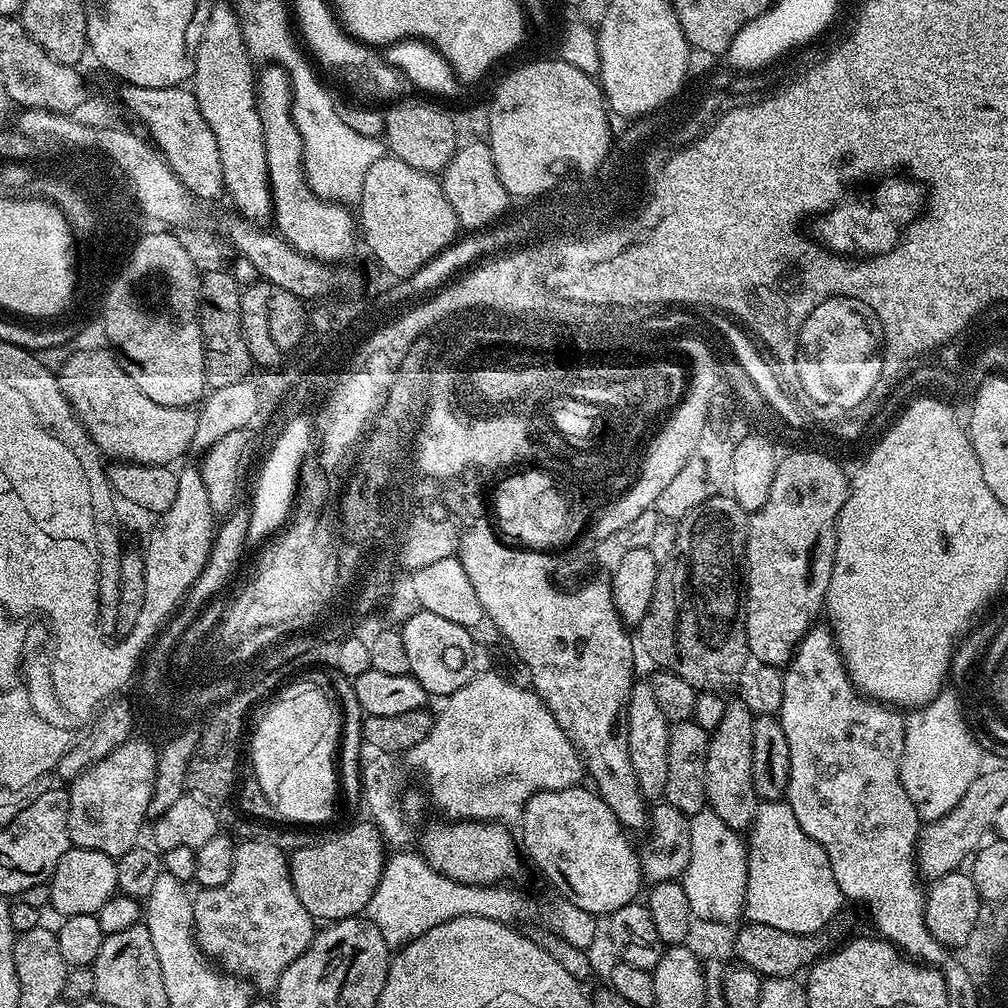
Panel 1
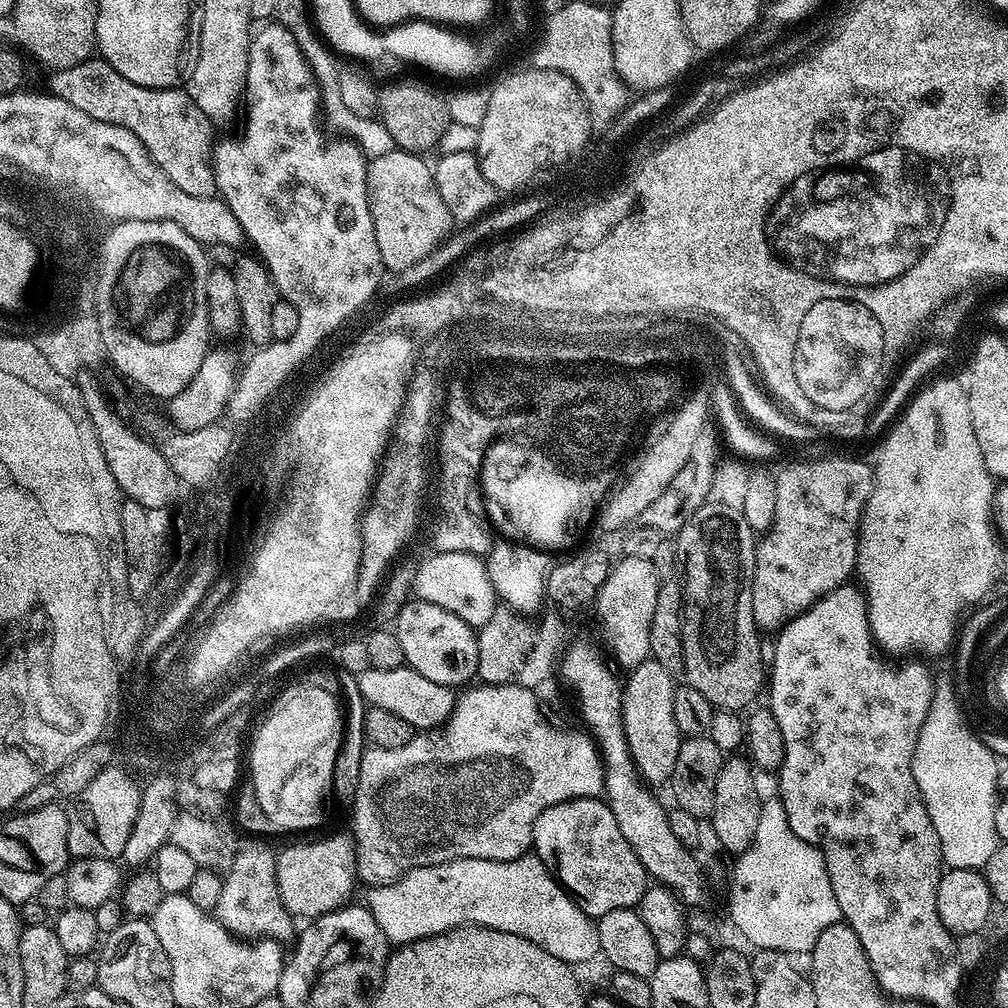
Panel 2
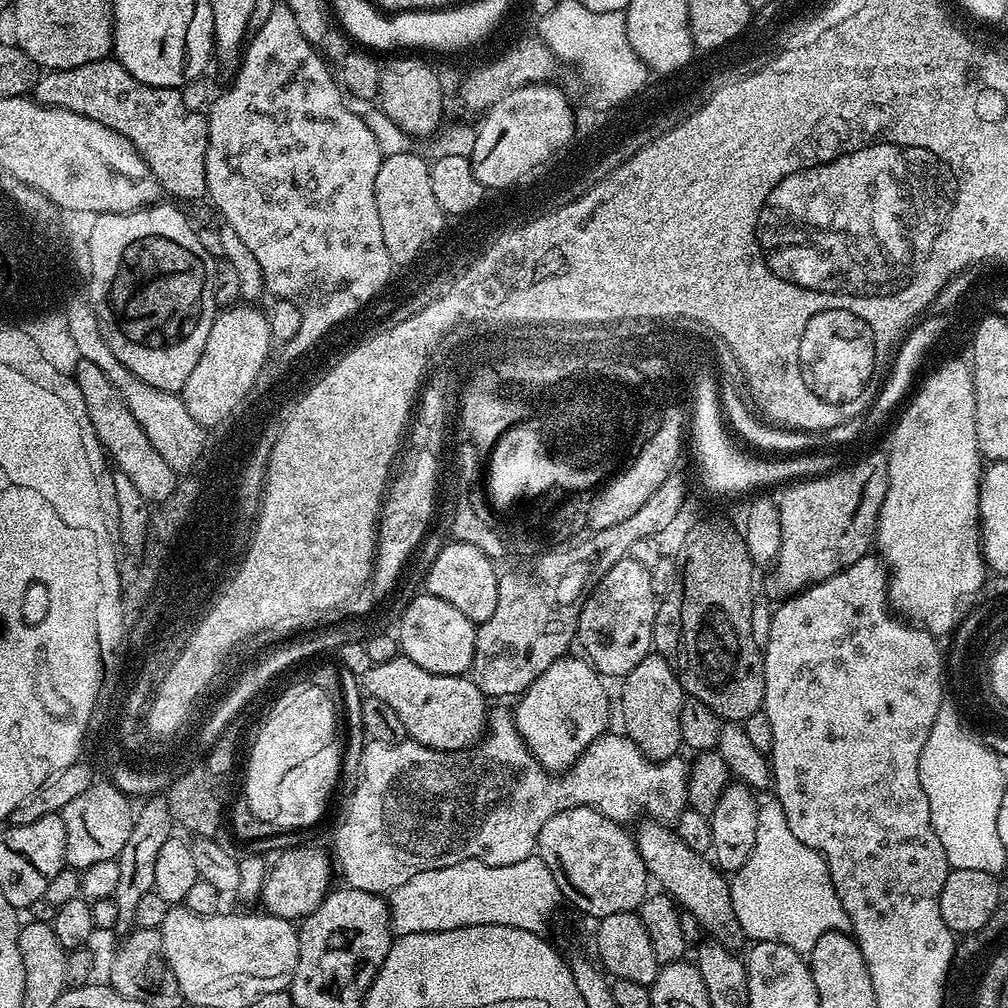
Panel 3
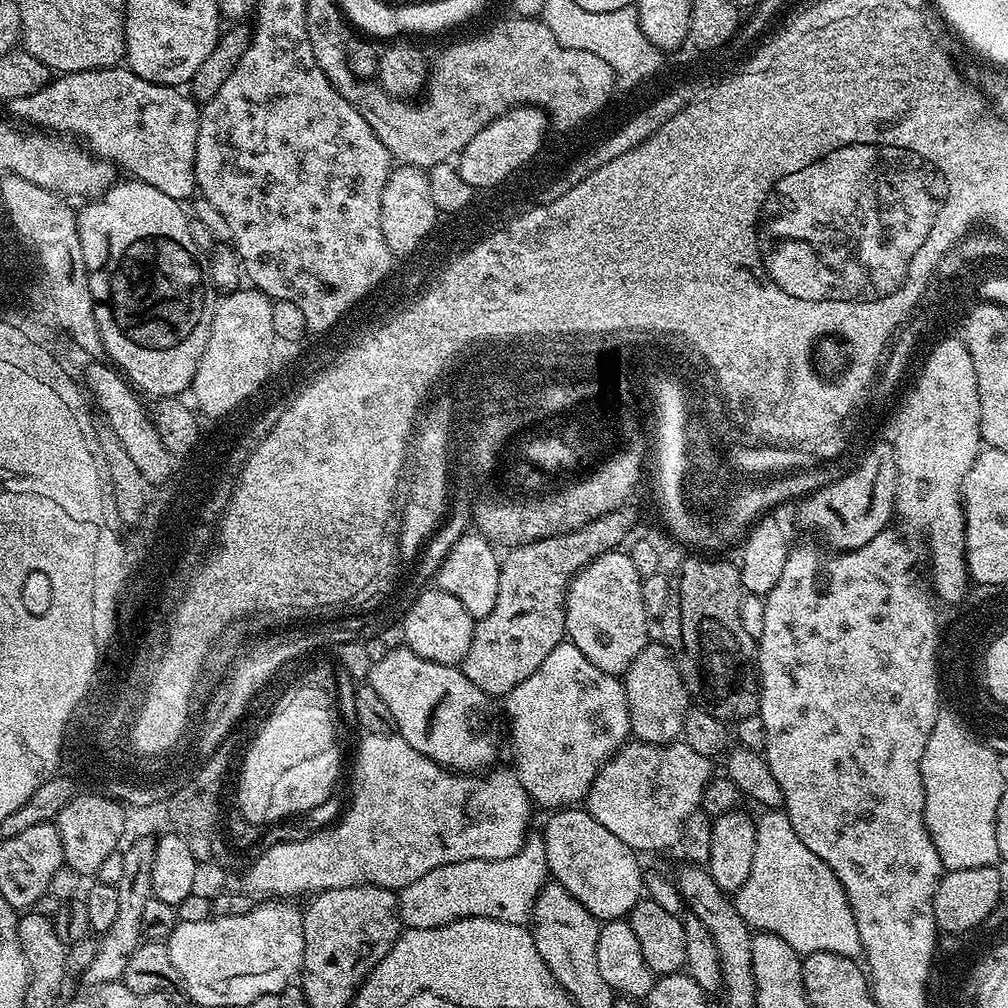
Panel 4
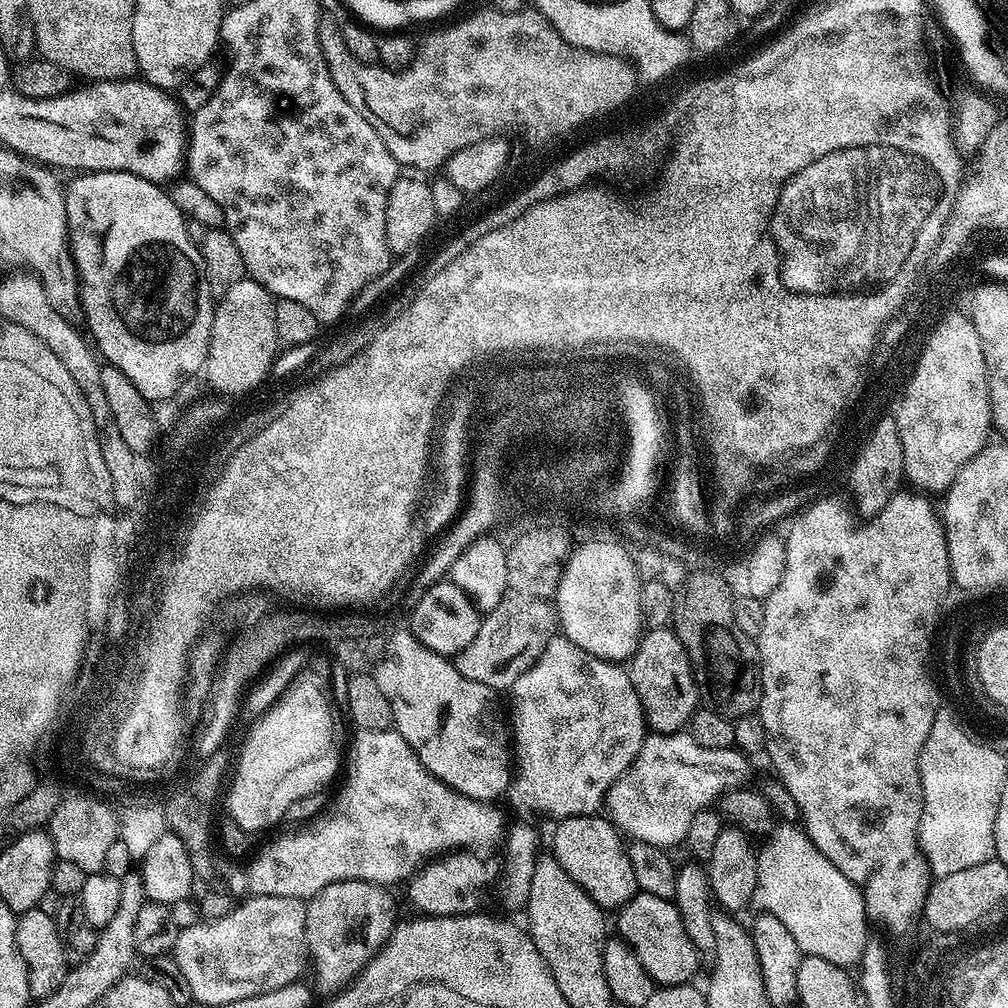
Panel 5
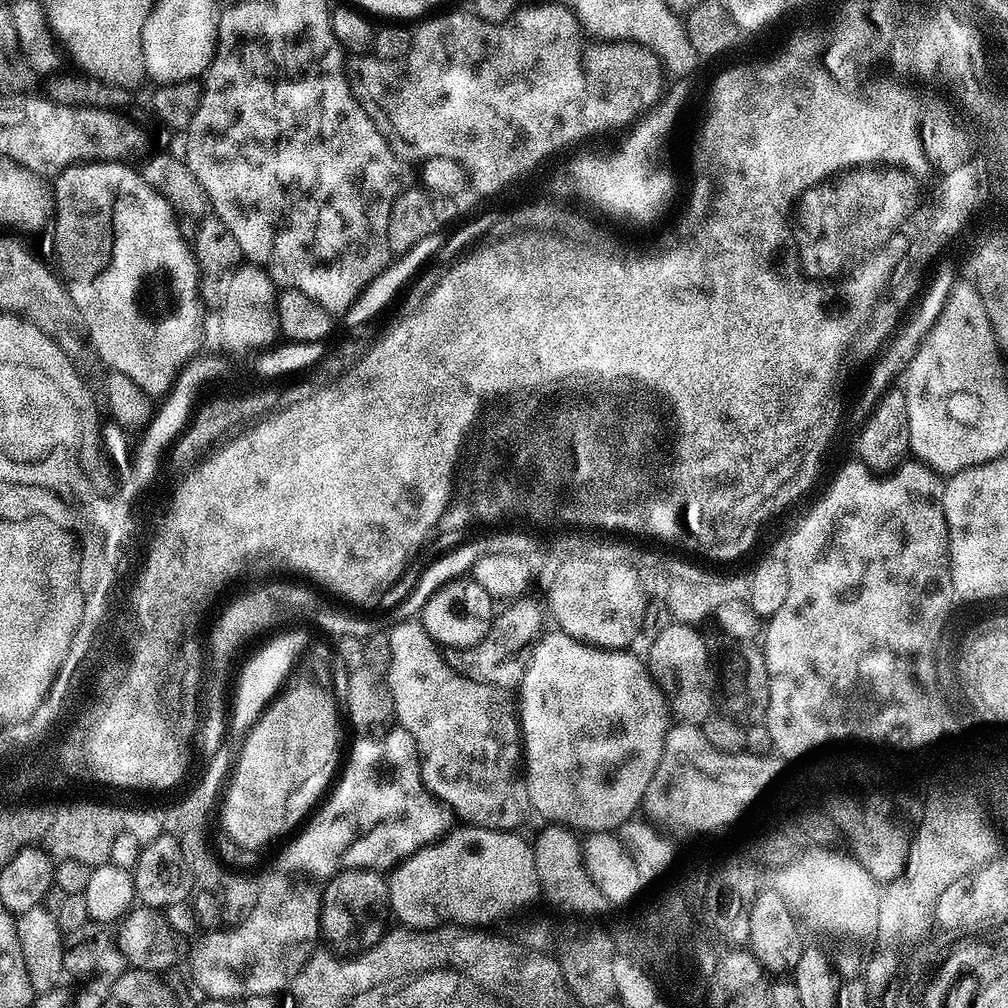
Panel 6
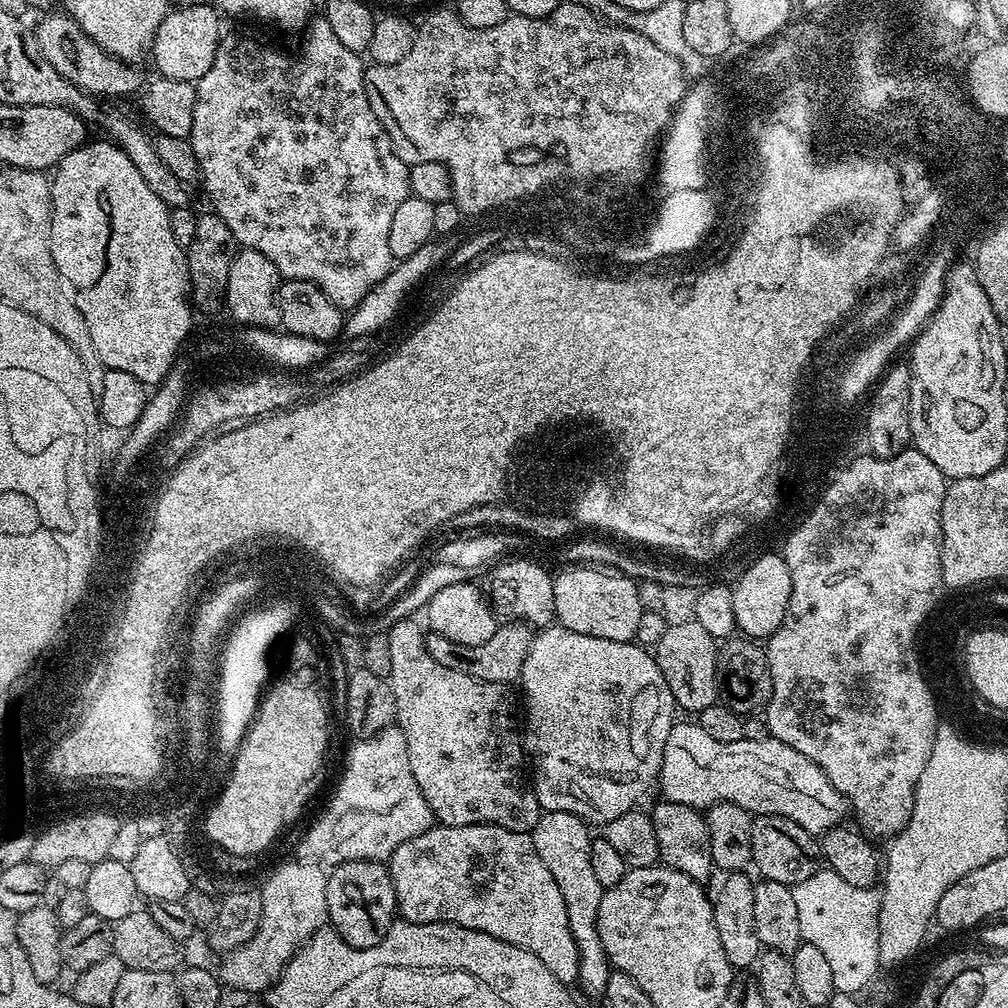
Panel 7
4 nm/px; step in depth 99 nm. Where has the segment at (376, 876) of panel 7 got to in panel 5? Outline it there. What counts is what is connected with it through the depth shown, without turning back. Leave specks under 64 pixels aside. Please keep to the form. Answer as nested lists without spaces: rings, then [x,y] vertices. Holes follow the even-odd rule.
[[[343,880],[326,886],[318,894],[314,894],[306,904],[306,942],[310,964],[316,967],[316,976],[324,988],[340,990],[352,983],[360,971],[372,961],[372,957],[380,951],[380,947],[388,940],[388,935],[398,923],[396,904],[387,887],[371,884],[365,880]]]

